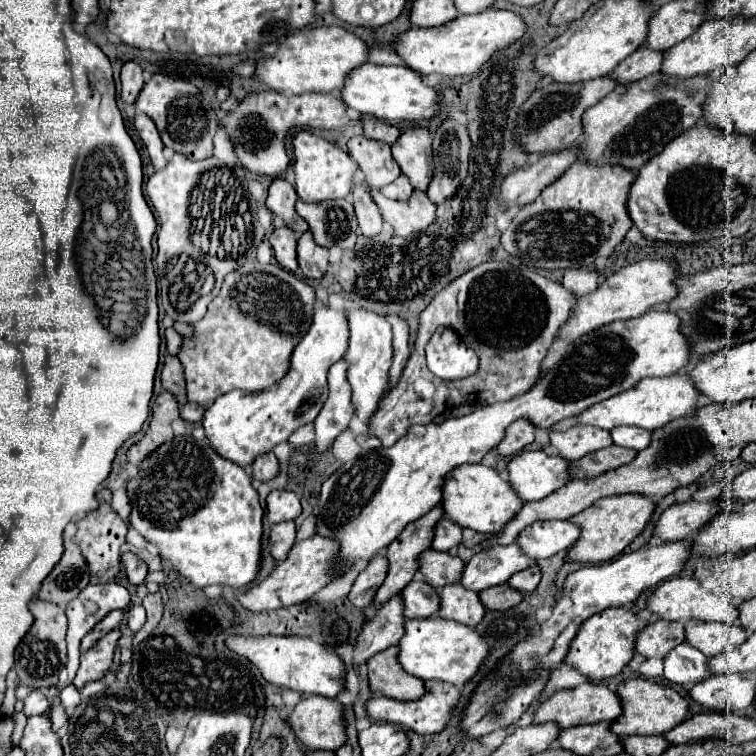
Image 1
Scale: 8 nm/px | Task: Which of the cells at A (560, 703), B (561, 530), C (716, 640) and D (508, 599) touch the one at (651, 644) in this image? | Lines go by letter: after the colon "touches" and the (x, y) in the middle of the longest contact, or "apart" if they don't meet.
A: apart
B: apart
C: touches (684, 632)
D: apart

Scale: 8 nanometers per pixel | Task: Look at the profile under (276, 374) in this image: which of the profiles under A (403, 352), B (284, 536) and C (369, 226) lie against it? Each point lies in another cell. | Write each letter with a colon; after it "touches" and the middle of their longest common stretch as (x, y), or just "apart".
A: apart
B: apart
C: apart

